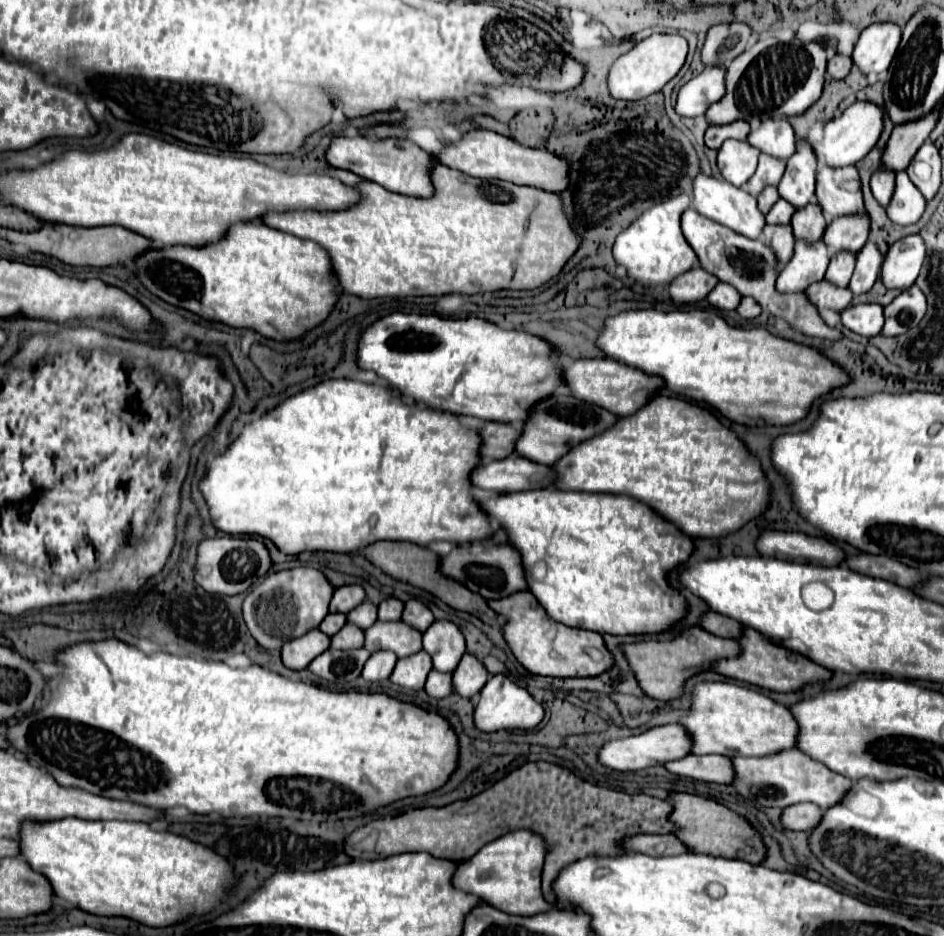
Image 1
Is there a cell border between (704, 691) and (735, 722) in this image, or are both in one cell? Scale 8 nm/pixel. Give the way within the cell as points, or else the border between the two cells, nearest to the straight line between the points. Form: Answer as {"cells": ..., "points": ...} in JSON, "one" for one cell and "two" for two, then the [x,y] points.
{"cells":"one","points":[[709,696]]}

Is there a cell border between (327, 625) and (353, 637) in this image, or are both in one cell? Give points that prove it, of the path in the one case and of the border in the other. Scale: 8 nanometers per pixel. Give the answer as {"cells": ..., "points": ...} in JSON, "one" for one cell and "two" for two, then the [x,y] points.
{"cells":"two","points":[[331,637],[335,636],[335,634],[339,632],[339,630],[342,630],[347,622]]}

